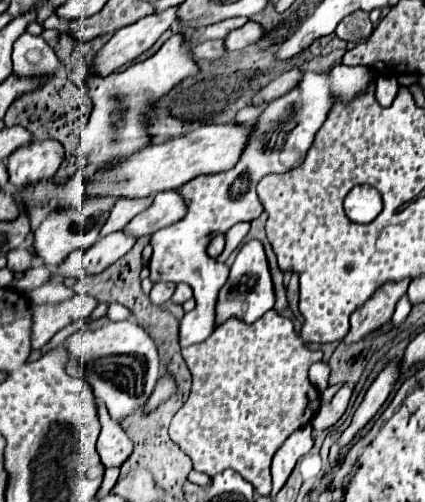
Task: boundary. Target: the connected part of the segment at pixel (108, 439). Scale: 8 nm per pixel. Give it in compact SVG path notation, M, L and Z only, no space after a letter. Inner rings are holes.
M97 400L96 407L101 424L101 434L97 440L97 452L101 464L105 468L121 468L133 454L133 442L121 430L121 426L115 420L111 420L103 402Z

